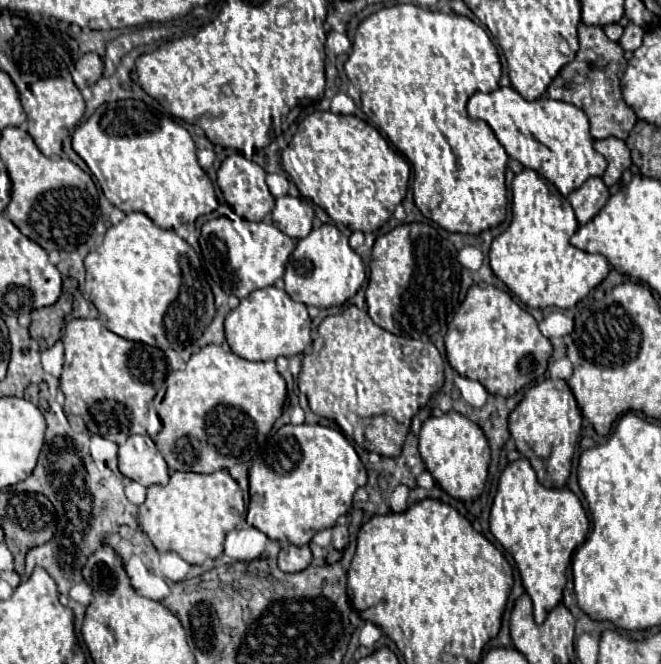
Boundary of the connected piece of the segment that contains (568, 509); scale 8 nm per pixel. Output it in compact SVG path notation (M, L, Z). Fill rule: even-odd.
M518 458L504 468L504 472L498 480L498 490L494 496L492 510L490 510L490 532L514 556L514 562L522 576L522 584L534 602L536 624L542 624L546 620L548 612L562 602L562 590L566 584L566 570L568 570L570 558L572 558L576 546L584 542L588 528L590 528L590 522L586 516L586 510L582 508L578 496L570 488L560 488L560 490L544 488L538 482L532 464L526 458Z

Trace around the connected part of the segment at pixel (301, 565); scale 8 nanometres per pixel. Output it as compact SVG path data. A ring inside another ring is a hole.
M286 544L278 554L278 568L282 572L302 572L310 564L310 560L312 560L312 552L308 546Z

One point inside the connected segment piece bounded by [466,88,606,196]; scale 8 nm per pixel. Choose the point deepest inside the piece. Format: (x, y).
(550, 136)

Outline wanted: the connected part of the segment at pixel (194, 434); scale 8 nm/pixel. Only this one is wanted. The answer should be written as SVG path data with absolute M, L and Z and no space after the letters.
M208 344L186 362L186 368L178 368L177 365L166 377L166 393L158 408L162 430L154 440L166 464L180 472L210 474L224 468L228 470L240 462L250 462L258 454L274 422L280 418L287 397L286 382L278 374L276 364L272 360L250 362L226 350L224 346Z

